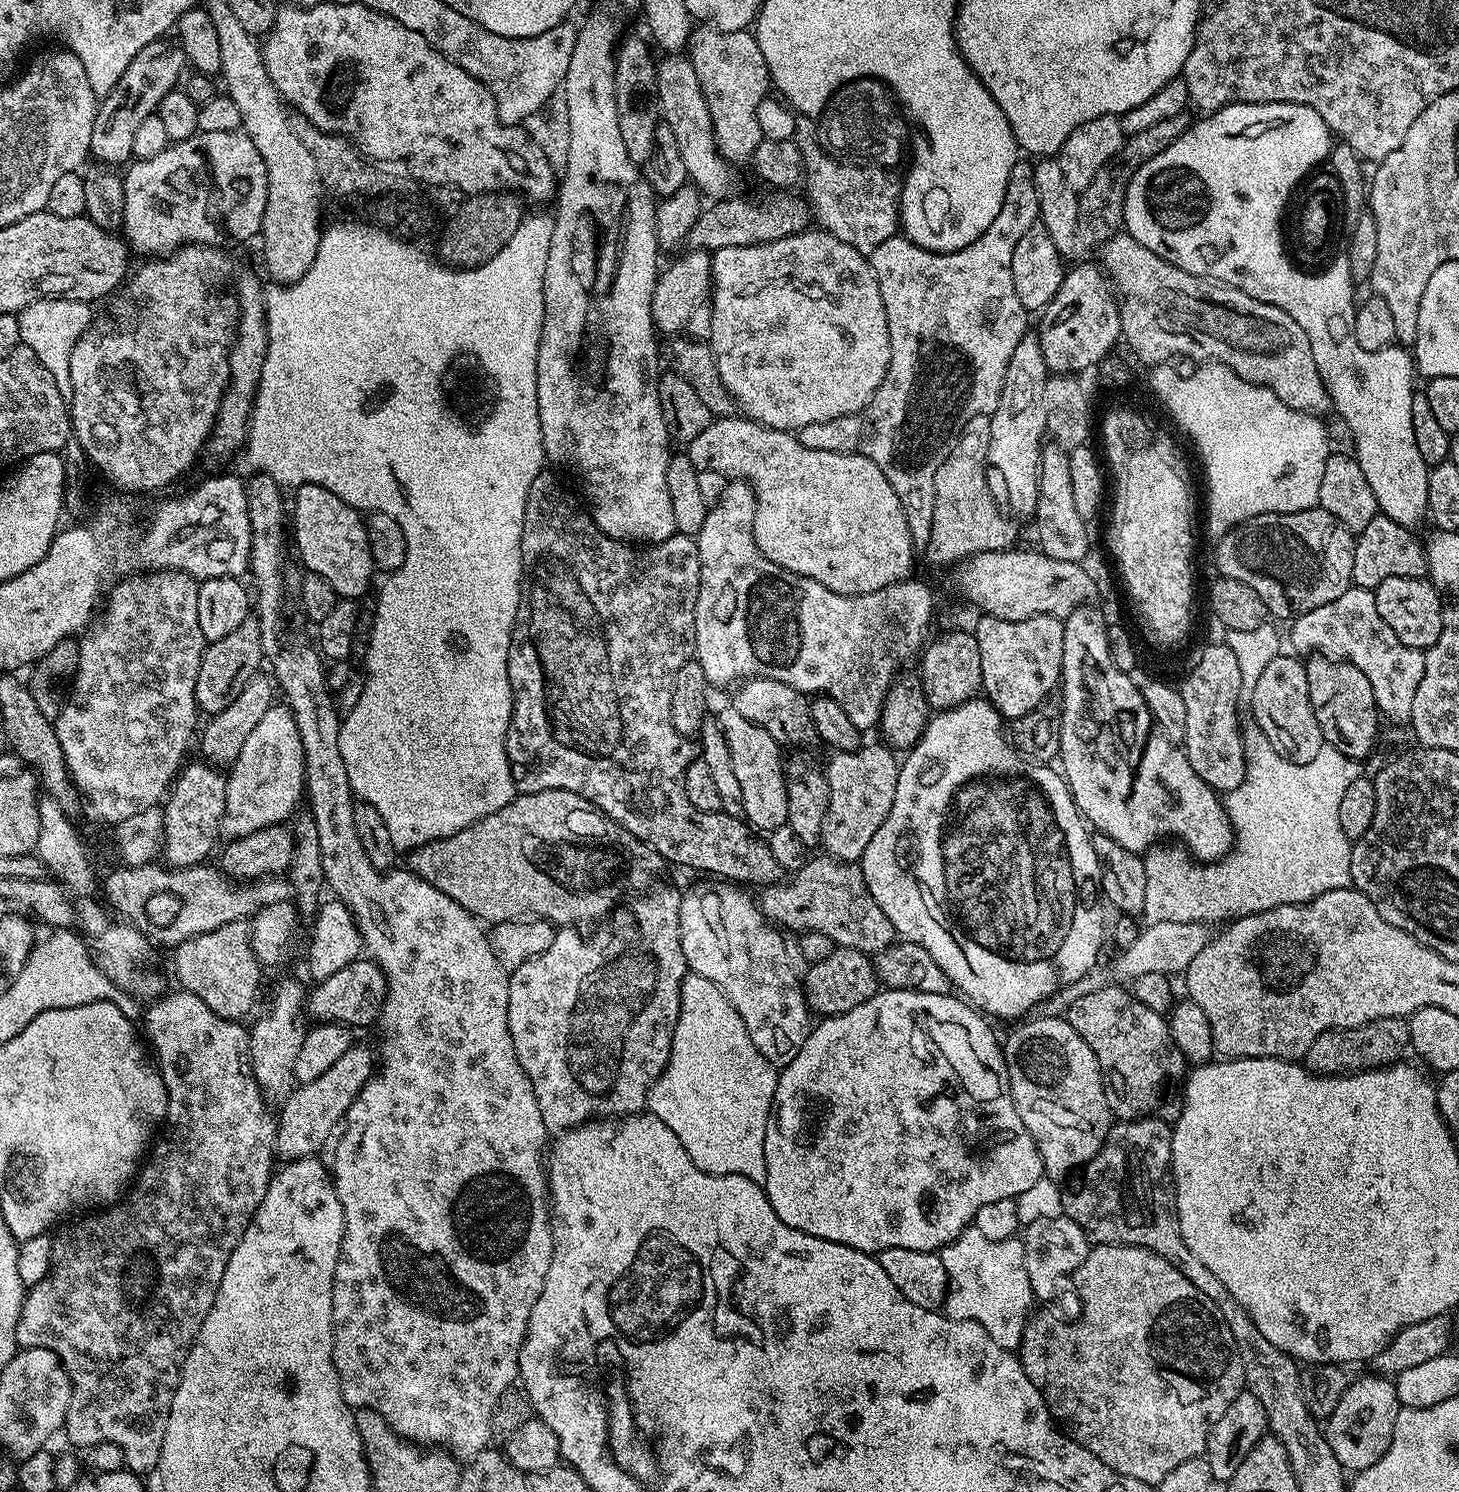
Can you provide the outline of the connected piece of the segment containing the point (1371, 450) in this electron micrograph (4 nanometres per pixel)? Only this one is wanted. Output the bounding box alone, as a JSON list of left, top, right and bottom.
[1124,104,1429,526]

